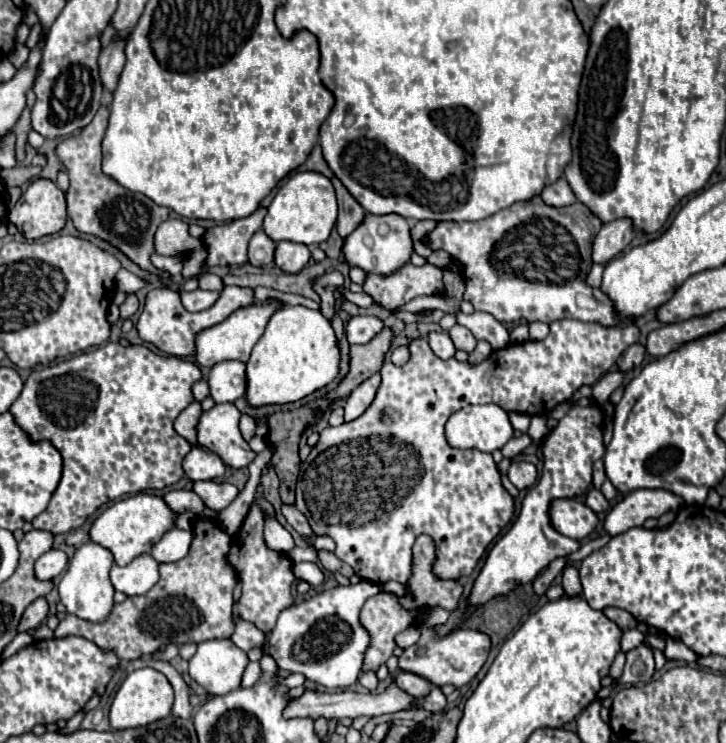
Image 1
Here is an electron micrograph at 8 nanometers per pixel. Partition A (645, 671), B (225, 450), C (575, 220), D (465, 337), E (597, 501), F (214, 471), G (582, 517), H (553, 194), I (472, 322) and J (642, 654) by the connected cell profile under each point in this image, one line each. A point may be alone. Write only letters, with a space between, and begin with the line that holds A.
A J
B
C
D
E
F
G
H
I

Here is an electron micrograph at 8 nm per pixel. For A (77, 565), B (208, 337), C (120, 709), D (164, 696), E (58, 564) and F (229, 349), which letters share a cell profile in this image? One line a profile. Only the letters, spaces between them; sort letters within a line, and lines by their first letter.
A
B F
C D
E

